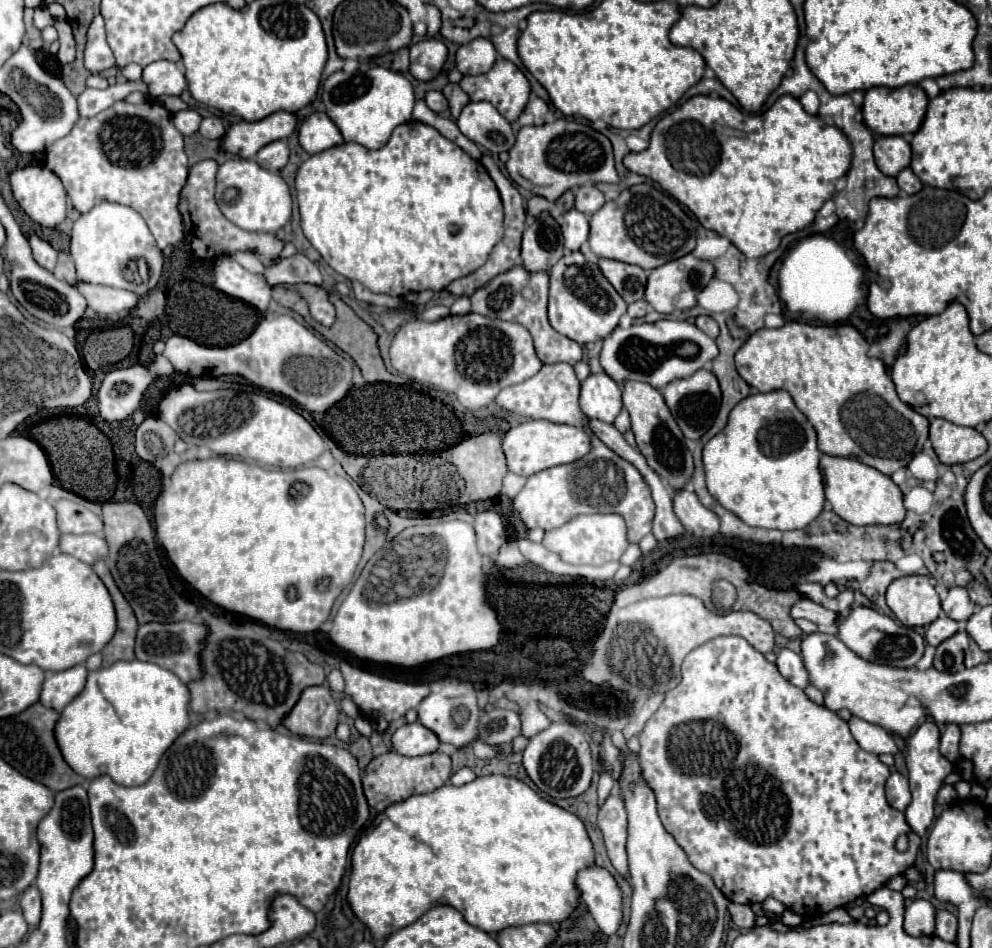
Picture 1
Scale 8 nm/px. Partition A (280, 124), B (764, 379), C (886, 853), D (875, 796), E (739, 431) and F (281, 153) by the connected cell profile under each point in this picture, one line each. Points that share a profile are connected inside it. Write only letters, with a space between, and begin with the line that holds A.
A
B
C D
E
F

